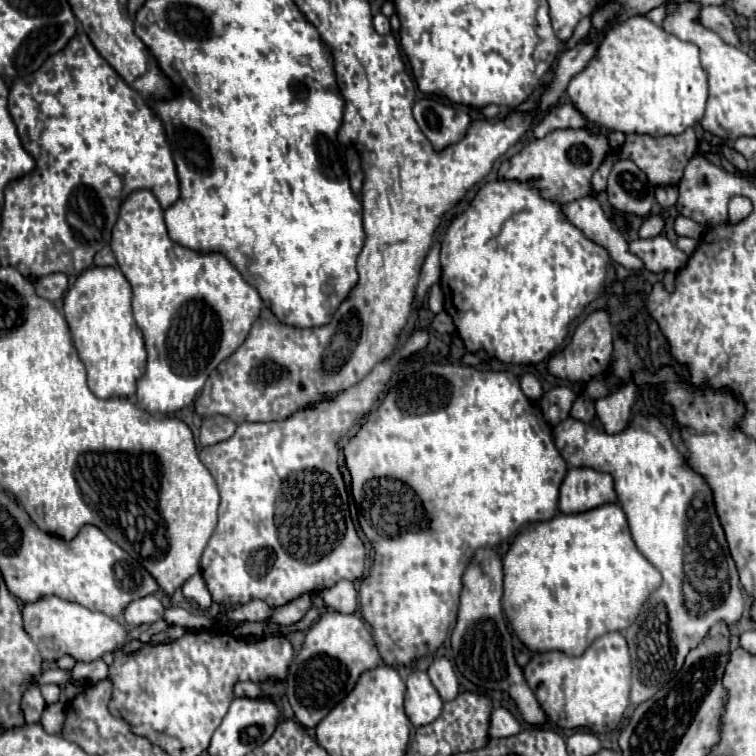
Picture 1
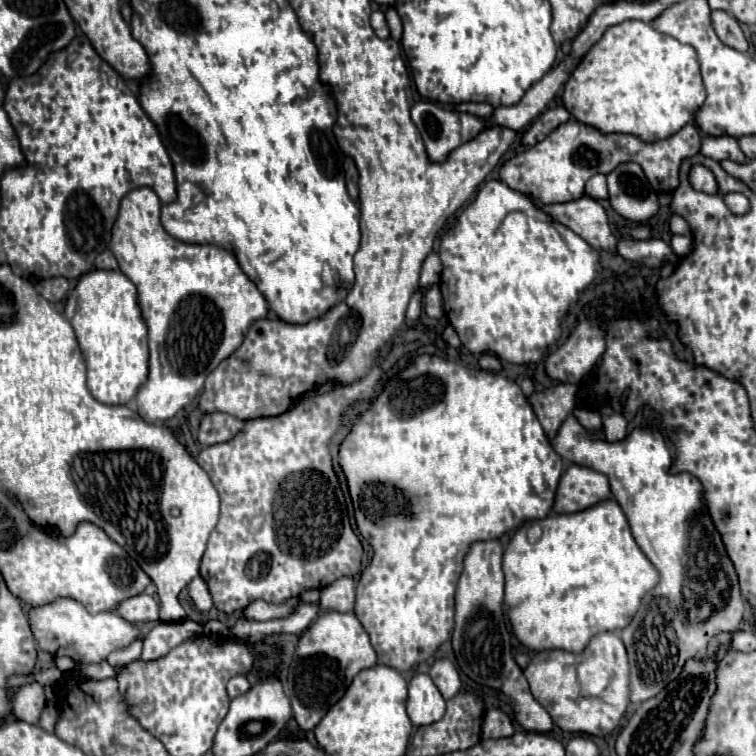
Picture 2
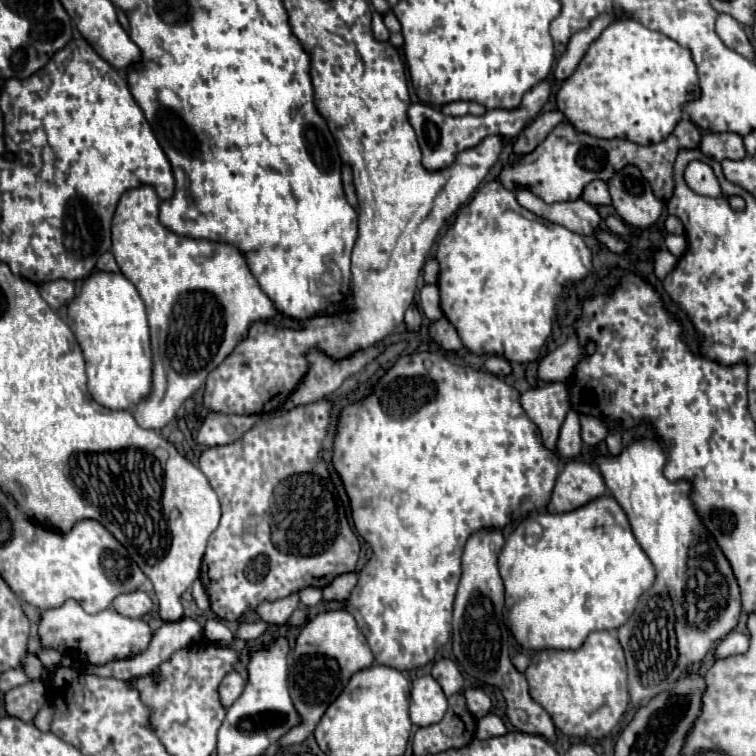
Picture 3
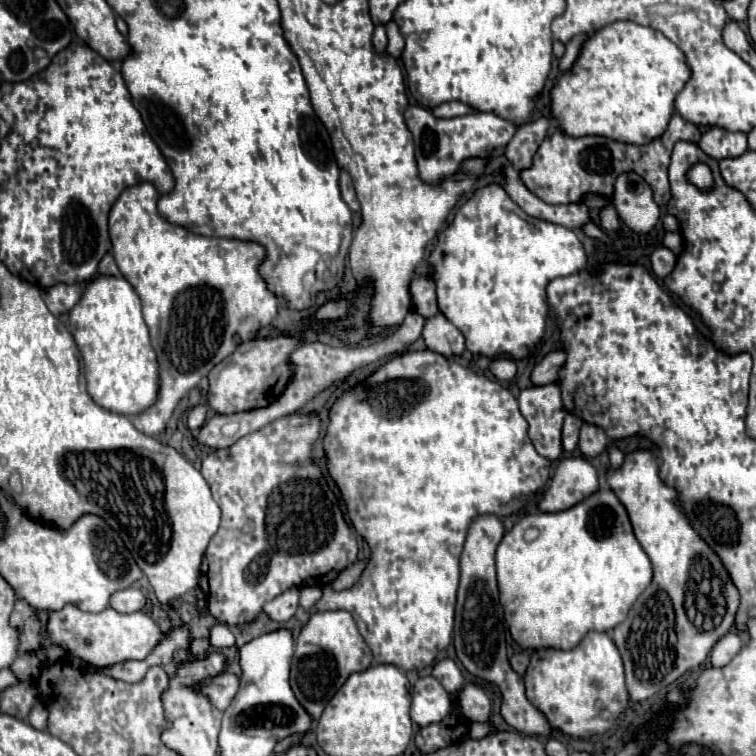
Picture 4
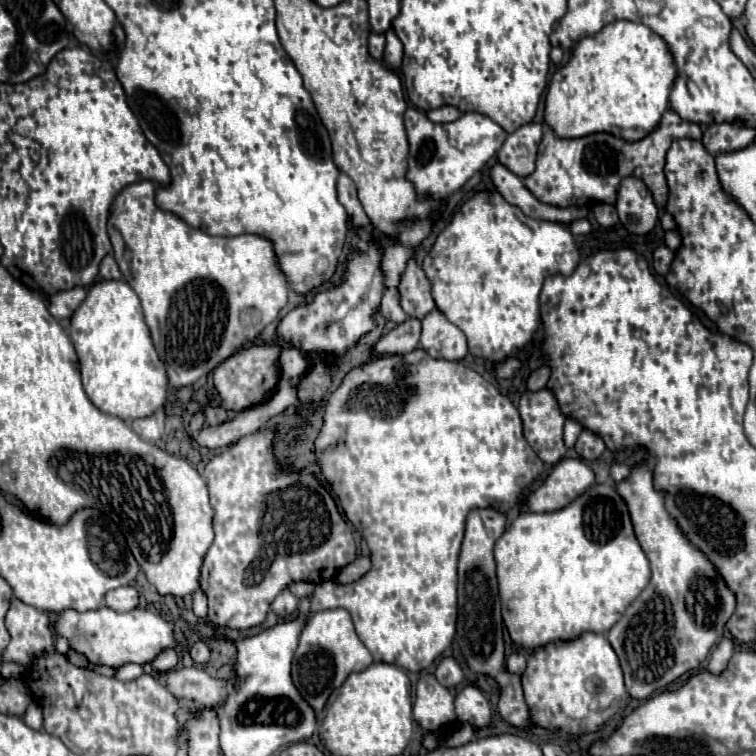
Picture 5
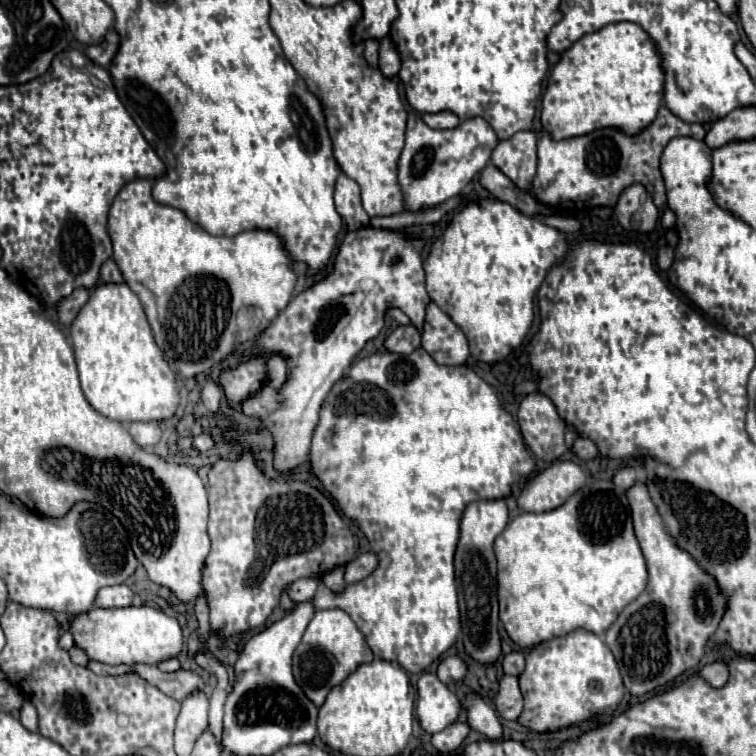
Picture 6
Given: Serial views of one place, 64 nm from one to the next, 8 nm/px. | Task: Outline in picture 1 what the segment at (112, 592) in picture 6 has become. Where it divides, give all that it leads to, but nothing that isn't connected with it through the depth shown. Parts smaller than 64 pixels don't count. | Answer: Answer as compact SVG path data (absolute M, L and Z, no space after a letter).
M144 596L140 600L132 600L124 612L122 618L130 626L140 626L140 624L154 624L160 620L164 614L164 604L156 596Z

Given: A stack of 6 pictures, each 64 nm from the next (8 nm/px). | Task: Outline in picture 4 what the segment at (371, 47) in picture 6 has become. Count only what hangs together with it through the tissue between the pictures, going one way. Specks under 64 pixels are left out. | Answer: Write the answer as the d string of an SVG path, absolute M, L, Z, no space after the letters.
M376 26L374 36L372 36L372 44L374 44L374 52L376 54L382 54L386 50L388 40L386 40L386 28L384 26Z

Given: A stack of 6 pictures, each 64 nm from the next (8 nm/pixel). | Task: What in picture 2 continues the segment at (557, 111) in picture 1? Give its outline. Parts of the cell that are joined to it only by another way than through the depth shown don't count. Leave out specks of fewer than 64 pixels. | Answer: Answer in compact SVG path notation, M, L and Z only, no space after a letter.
M556 106L552 110L546 110L542 112L530 126L528 130L522 134L522 146L532 146L540 140L544 140L554 128L558 128L560 124L568 122L570 120L570 114L564 106Z

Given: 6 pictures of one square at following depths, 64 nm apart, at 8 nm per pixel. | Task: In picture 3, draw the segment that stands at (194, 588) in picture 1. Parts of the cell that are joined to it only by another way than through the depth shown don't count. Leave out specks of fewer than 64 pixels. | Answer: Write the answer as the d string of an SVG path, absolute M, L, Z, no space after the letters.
M196 580L196 582L194 582L194 586L192 586L192 594L194 594L194 600L196 600L198 608L202 608L202 610L208 610L208 608L210 608L208 596L206 596L204 586L202 586L202 582L200 582L200 580Z

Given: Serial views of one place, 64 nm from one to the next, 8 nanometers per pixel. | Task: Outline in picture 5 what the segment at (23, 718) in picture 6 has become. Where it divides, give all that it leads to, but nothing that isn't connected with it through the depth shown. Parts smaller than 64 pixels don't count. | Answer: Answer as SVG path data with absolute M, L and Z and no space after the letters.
M36 702L28 704L24 712L24 724L28 724L32 730L42 730L42 710Z

